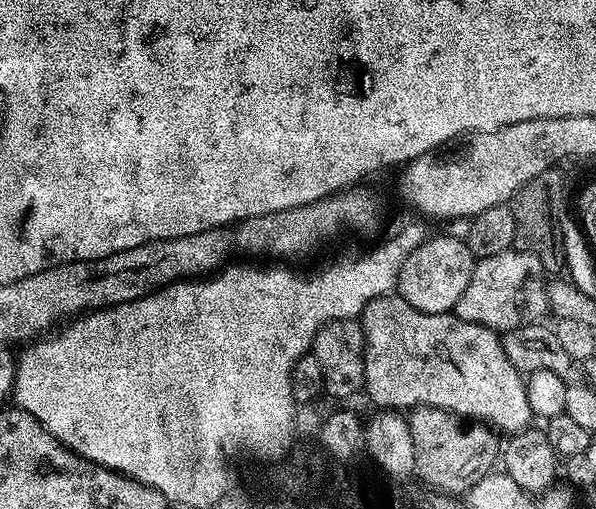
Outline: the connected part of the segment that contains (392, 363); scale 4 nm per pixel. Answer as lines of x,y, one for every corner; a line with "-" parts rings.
399,293
370,301
362,322
366,365
363,394
376,409
404,413
414,407
437,407
500,433
529,430
528,422
533,422
534,416
530,401
526,401
525,376
510,365
497,332
462,321
455,313
422,313

